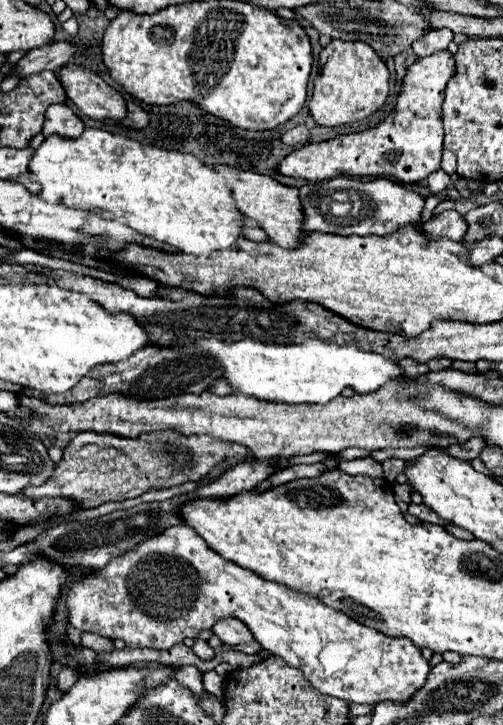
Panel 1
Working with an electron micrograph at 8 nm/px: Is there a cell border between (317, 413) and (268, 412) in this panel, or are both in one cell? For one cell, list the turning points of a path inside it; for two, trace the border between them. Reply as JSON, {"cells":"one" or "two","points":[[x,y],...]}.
{"cells":"one","points":[[292,419]]}

